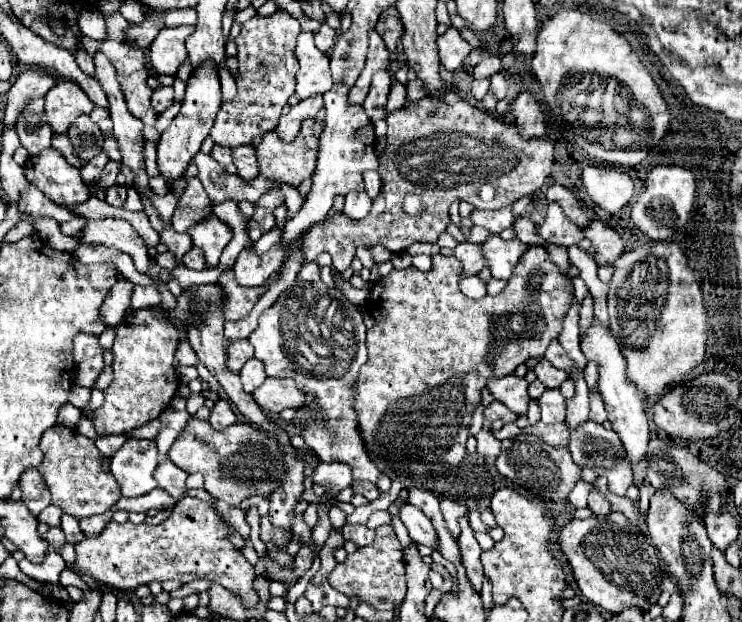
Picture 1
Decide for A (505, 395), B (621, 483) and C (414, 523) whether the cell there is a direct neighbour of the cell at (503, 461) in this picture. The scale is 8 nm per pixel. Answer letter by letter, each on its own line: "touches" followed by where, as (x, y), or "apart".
A: apart
B: touches (572, 458)
C: apart

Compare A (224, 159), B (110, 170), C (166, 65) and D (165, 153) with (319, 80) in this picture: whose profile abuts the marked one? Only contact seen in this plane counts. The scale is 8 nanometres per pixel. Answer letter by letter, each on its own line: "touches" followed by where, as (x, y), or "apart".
A: apart
B: apart
C: apart
D: apart

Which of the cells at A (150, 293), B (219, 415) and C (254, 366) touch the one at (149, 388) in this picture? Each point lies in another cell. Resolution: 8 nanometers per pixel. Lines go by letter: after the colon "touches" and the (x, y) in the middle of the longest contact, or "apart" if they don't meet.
A: touches (147, 306)
B: apart
C: apart

